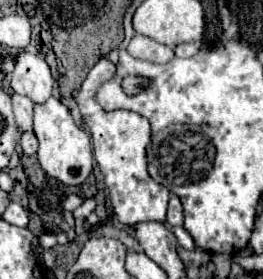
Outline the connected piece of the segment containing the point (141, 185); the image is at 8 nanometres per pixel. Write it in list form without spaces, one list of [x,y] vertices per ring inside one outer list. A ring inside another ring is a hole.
[[[106,57],[100,59],[88,73],[86,81],[82,83],[76,103],[80,107],[80,113],[84,117],[84,123],[88,125],[92,133],[92,149],[94,157],[98,161],[98,167],[104,175],[104,183],[110,189],[110,201],[114,207],[114,213],[118,221],[126,227],[134,227],[140,223],[140,219],[148,221],[166,221],[166,207],[168,207],[168,197],[170,191],[156,183],[150,173],[148,173],[148,159],[146,159],[146,147],[150,143],[150,123],[146,117],[126,111],[126,109],[114,109],[114,111],[104,111],[96,97],[96,91],[100,85],[108,79],[112,79],[116,73],[116,65],[108,61]]]

